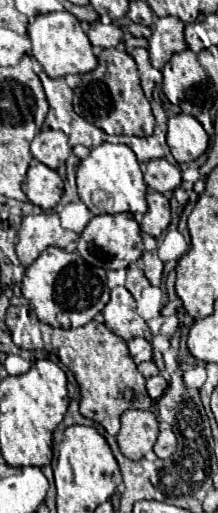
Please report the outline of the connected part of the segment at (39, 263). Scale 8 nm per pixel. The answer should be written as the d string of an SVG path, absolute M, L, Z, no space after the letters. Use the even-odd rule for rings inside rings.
M46 247L38 259L26 269L22 279L22 295L30 301L36 317L52 327L62 327L58 315L68 315L70 327L82 327L92 321L108 303L110 291L104 281L104 273L92 269L78 253L68 253L58 247Z

